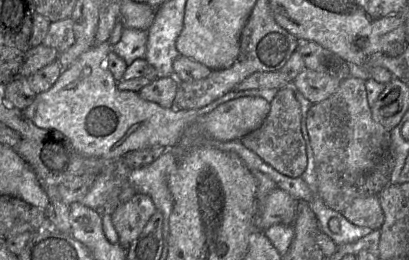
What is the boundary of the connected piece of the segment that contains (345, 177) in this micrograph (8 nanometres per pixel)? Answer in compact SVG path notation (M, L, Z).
M349 76L340 82L333 95L324 101L312 104L306 115L306 129L314 155L318 194L325 205L342 214L354 225L379 230L384 222L379 195L361 194L358 190L358 180L389 150L390 132L386 132L372 118L365 80Z

